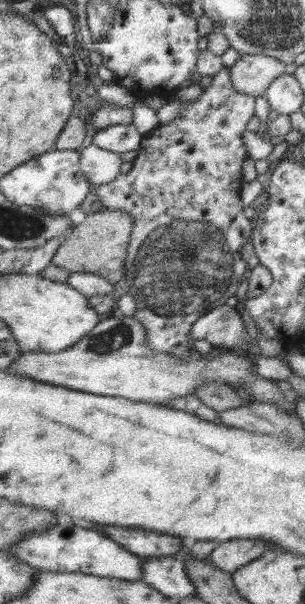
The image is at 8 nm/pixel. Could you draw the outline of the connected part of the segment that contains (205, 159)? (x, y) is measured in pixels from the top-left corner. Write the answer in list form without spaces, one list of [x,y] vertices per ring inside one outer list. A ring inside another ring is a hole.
[[[224,67],[210,81],[209,85],[204,88],[200,98],[191,102],[180,114],[166,124],[160,124],[152,129],[149,134],[144,134],[141,147],[138,149],[135,160],[133,161],[132,170],[129,173],[122,172],[117,179],[109,183],[97,186],[97,194],[103,203],[103,208],[111,210],[120,209],[127,211],[134,218],[135,227],[132,231],[132,241],[130,243],[127,263],[125,265],[126,272],[124,279],[126,280],[129,293],[137,301],[137,311],[135,319],[144,323],[145,329],[148,331],[148,345],[155,351],[164,351],[170,353],[174,357],[180,359],[190,359],[193,351],[193,326],[194,323],[211,310],[217,309],[227,303],[229,297],[233,297],[241,285],[241,281],[245,279],[245,275],[249,275],[249,259],[245,259],[245,247],[249,247],[249,242],[253,239],[253,230],[257,227],[254,217],[247,218],[243,211],[243,203],[241,202],[241,185],[243,185],[243,161],[247,155],[248,147],[243,141],[242,135],[247,131],[249,121],[256,116],[257,97],[246,95],[244,92],[237,91],[235,83],[232,80],[232,71],[229,67]]]

